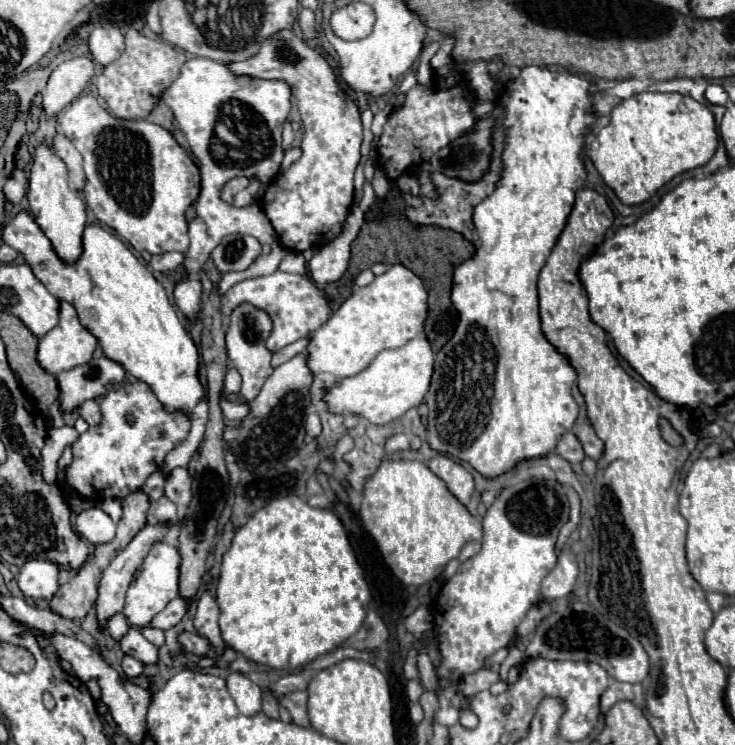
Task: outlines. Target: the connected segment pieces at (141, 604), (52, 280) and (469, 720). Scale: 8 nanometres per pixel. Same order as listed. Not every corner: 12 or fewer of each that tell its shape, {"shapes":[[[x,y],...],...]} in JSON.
{"shapes":[[[157,542],[123,614],[143,628],[179,596],[179,552]],[[31,212],[3,242],[169,412],[199,354],[149,268],[87,224],[65,264]],[[469,696],[461,704],[461,726],[475,728],[477,716],[469,708]]]}

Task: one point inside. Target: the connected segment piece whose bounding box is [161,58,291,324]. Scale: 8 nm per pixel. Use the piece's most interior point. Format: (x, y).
(206, 92)

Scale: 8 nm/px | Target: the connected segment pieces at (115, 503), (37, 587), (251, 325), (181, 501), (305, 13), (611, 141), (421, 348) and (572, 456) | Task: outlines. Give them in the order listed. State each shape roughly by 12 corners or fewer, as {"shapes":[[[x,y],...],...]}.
{"shapes":[[[103,500],[99,508],[111,516],[113,522],[121,518],[121,500]],[[45,560],[23,564],[17,584],[27,598],[49,600],[59,568]],[[239,304],[229,316],[227,356],[247,402],[273,374],[265,346],[273,322]],[[175,468],[165,484],[165,496],[179,508],[191,502],[191,476]],[[299,12],[299,26],[305,40],[315,36],[315,14]],[[677,92],[619,102],[589,158],[633,206],[707,164],[707,104]],[[421,334],[325,386],[331,414],[387,424],[423,402],[433,374]],[[573,430],[559,438],[555,452],[581,464],[585,452]]]}

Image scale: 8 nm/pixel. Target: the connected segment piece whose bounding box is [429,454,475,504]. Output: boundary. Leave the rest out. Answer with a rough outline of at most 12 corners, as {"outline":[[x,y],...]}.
{"outline":[[437,454],[429,470],[467,504],[473,476],[453,458]]}

